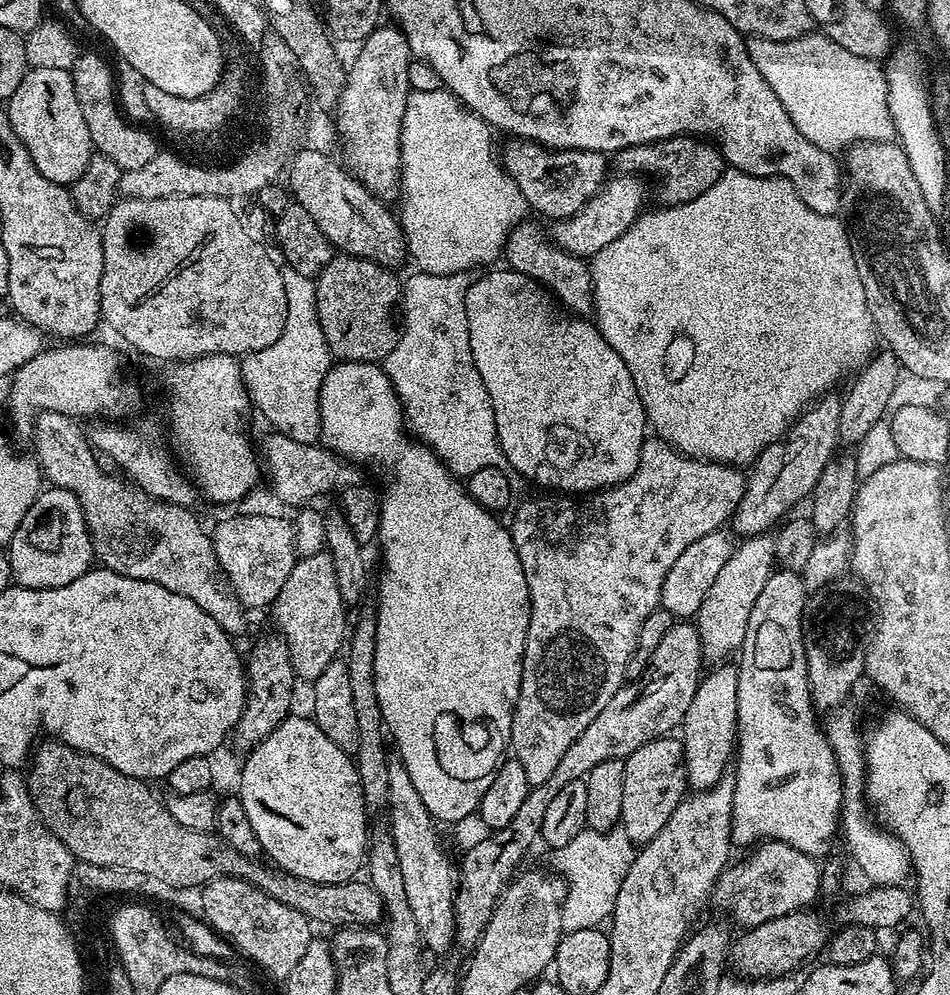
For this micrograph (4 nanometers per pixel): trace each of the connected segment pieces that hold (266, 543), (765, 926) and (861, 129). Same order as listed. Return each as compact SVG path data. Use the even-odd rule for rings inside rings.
M232 516L224 520L210 536L212 555L215 563L220 563L219 571L226 581L227 587L235 592L245 609L267 609L276 599L286 582L290 578L290 570L296 565L296 537L291 523L279 520L276 516Z
M801 910L791 912L782 918L774 918L770 922L762 922L757 928L749 928L743 934L736 936L730 948L730 964L737 968L744 978L787 977L799 964L804 964L815 952L823 953L830 939L830 927L816 910Z
M827 34L816 35L800 36L797 40L747 41L758 74L778 94L778 102L790 114L790 122L814 146L833 154L843 153L862 140L895 141L883 67L875 59L850 53Z

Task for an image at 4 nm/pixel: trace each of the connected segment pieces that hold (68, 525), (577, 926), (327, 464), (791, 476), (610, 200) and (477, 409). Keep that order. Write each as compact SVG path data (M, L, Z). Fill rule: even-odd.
M45 487L30 510L26 510L26 518L22 518L18 530L14 530L14 538L6 551L12 579L21 588L70 586L74 578L82 578L82 574L93 567L94 553L78 498L70 490Z
M619 826L608 832L596 832L585 827L574 842L566 842L566 846L555 849L553 856L556 857L551 867L566 885L564 907L560 909L560 926L564 932L595 928L611 917L618 890L622 890L622 878L626 878L626 870L630 870L636 853L631 838Z
M269 431L258 442L258 456L263 462L266 478L270 480L277 498L293 508L311 503L316 496L335 491L342 483L343 463L320 444L302 443L286 438L280 432ZM342 465L342 466L341 466Z
M832 394L821 396L814 406L801 412L783 438L756 457L750 468L752 473L749 471L746 476L742 502L730 520L731 531L737 537L758 536L775 529L799 500L807 501L811 497L818 478L822 478L822 470L826 470L838 447L840 400L834 397Z
M636 174L613 175L603 188L596 191L594 198L590 198L586 202L586 206L582 206L582 210L578 210L578 214L565 220L557 220L551 225L552 243L581 258L596 256L598 250L610 246L610 242L614 242L614 238L621 239L622 234L626 234L626 230L631 224L637 223L641 219L642 213L645 211L645 209L643 210L643 183L645 184L645 181Z
M416 270L413 273L413 276L409 280L405 279L402 284L402 327L400 329L400 337L398 338L398 346L394 346L394 350L390 350L388 357L382 361L384 373L390 378L390 382L396 391L396 396L400 399L400 407L404 410L407 431L419 443L428 445L432 453L444 463L444 467L453 476L466 478L483 468L497 468L498 470L502 470L502 474L506 474L506 482L510 482L513 493L520 494L520 491L526 487L526 481L523 476L518 474L518 470L514 470L514 466L510 466L506 454L502 454L502 446L498 442L498 434L496 433L496 423L494 422L494 410L490 402L490 394L482 382L482 374L478 374L478 366L474 362L474 354L470 350L470 330L466 322L466 294L468 293L470 283L469 277L463 272L430 274L429 272Z

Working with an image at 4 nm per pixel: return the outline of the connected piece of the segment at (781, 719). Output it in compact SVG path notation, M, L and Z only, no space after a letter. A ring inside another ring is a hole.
M776 570L772 577L762 586L762 594L754 602L754 610L750 610L750 622L746 622L746 638L742 642L738 653L738 710L736 711L736 742L734 745L734 798L732 799L731 834L732 843L737 847L746 846L750 842L759 840L778 840L783 844L793 846L796 850L802 850L808 856L820 858L826 853L834 836L837 837L840 823L840 811L843 798L843 778L835 762L835 756L831 752L830 742L827 741L821 721L816 721L818 709L812 702L812 691L808 682L806 670L806 654L804 653L804 610L806 607L806 591L799 571Z

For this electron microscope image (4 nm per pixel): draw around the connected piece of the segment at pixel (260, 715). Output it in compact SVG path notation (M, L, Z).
M279 634L264 636L252 649L246 652L246 679L248 694L244 709L232 729L231 739L247 754L261 744L269 734L293 711L292 687L298 684L298 677L290 662L290 650L284 637Z

